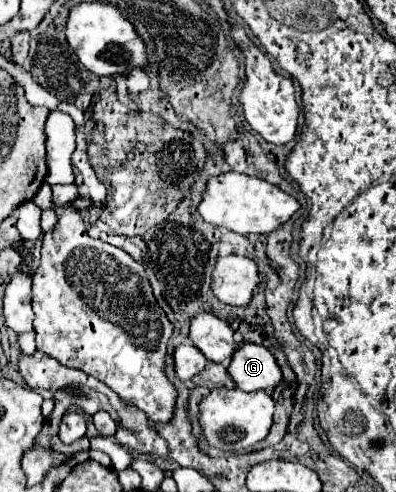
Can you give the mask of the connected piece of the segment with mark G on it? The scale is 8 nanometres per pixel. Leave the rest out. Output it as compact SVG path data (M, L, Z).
M244 343L232 357L228 373L244 391L274 389L282 381L282 371L274 355L256 343Z

